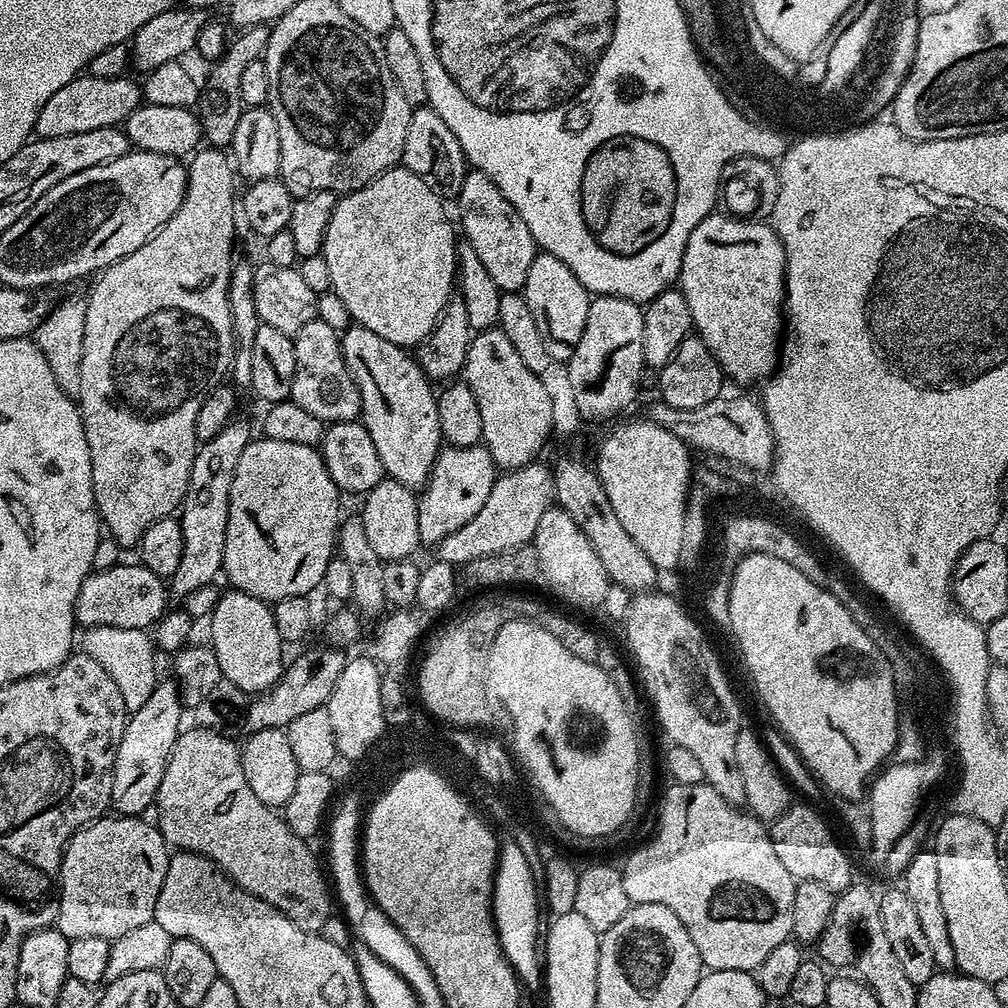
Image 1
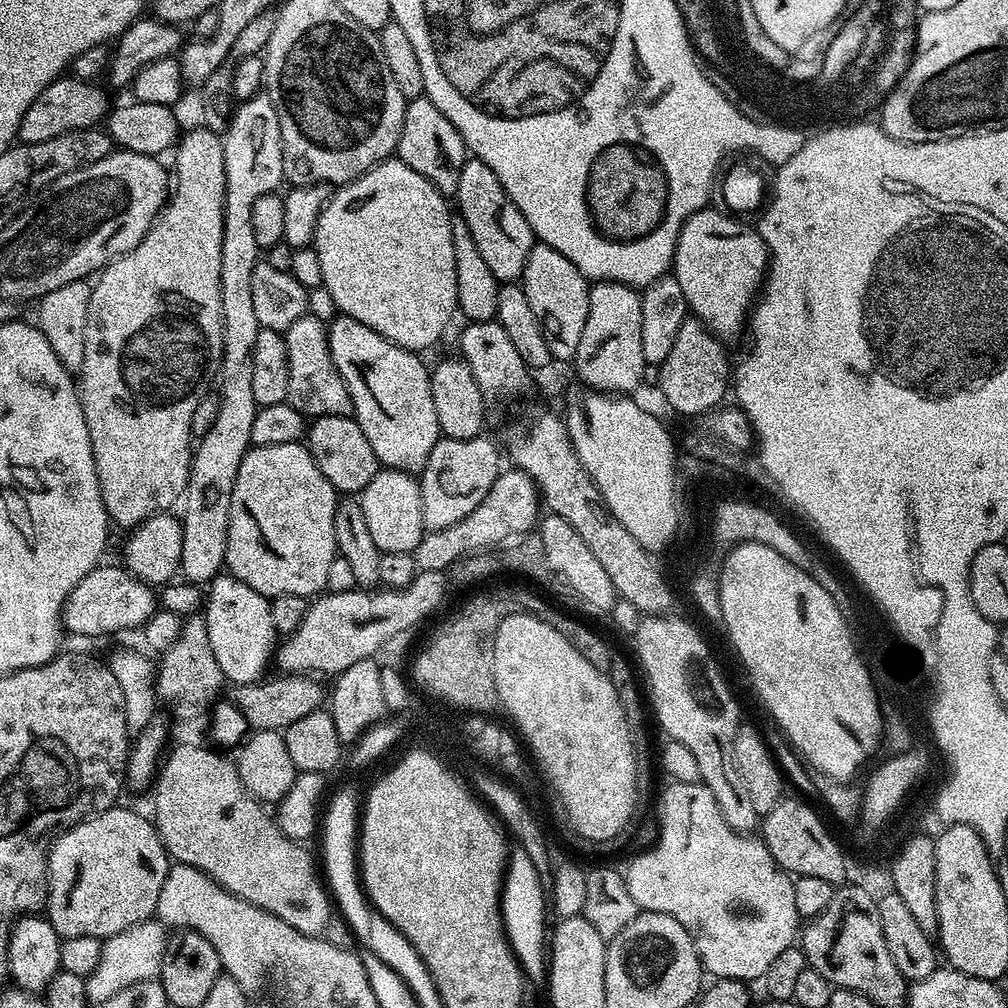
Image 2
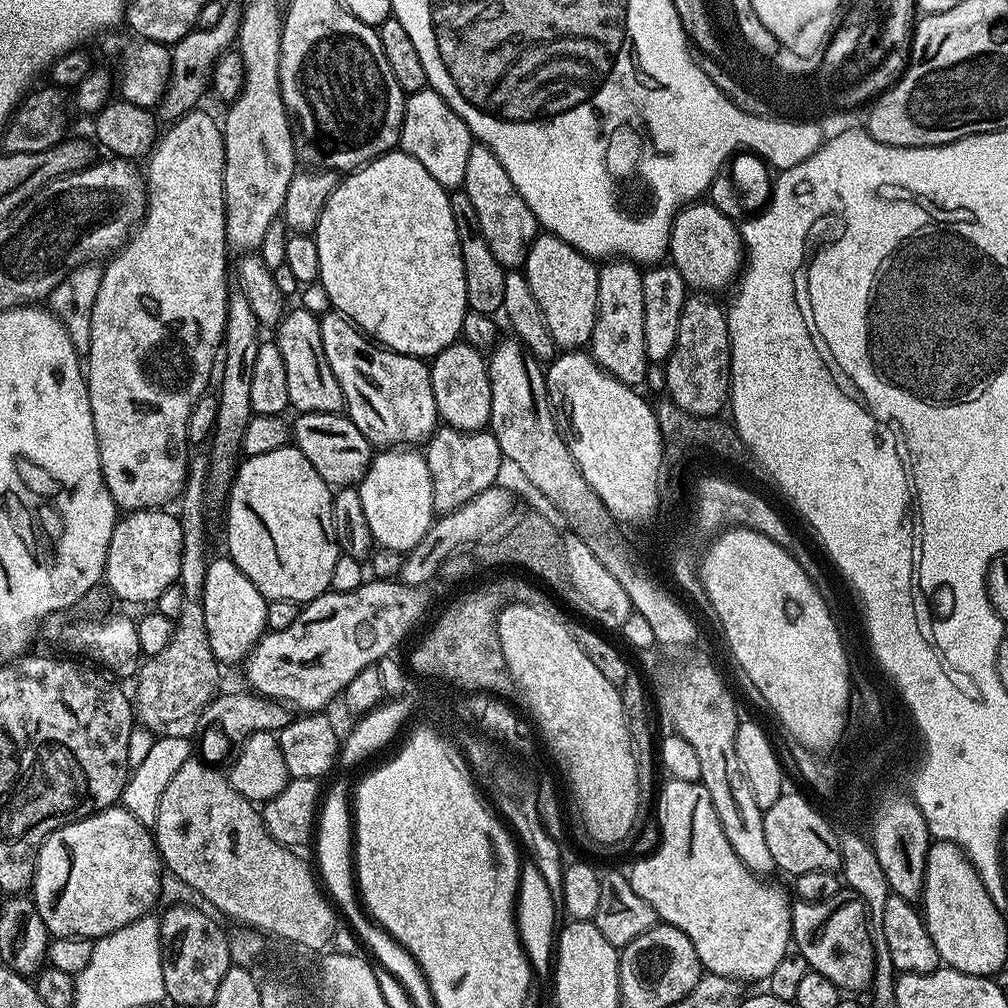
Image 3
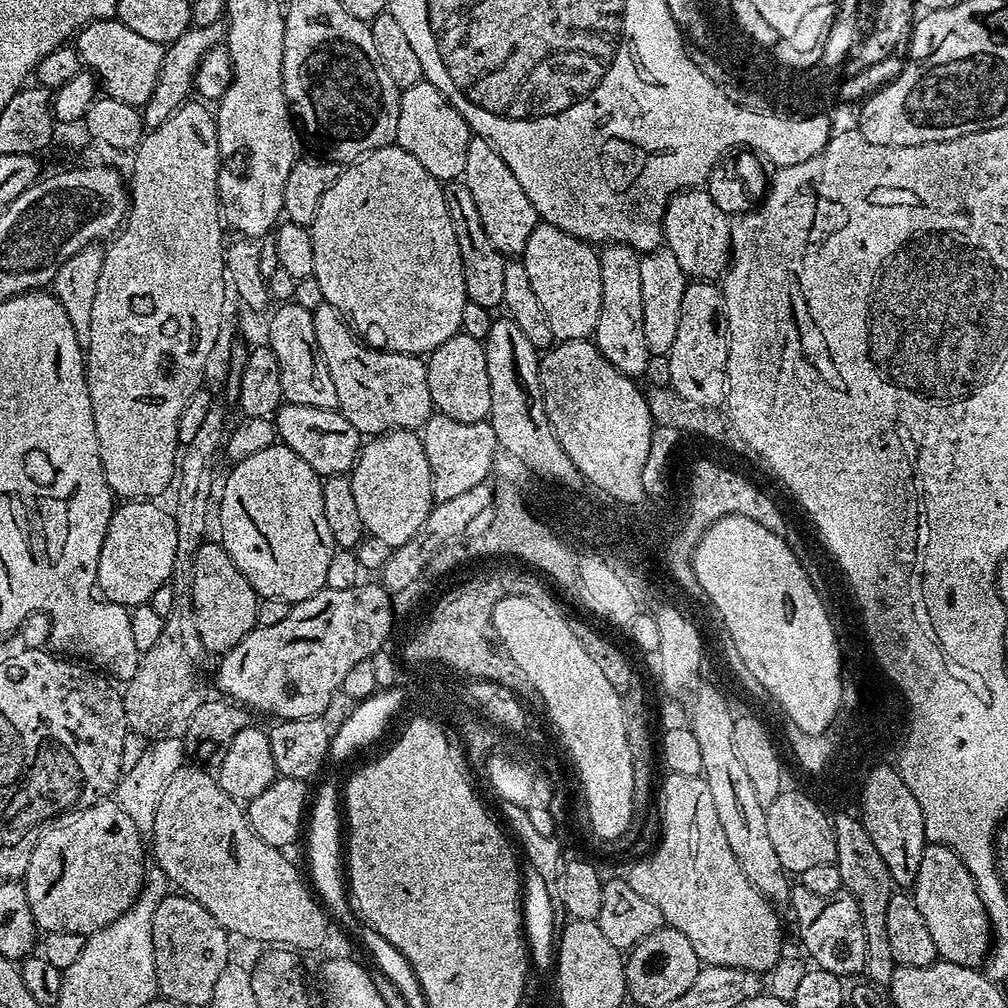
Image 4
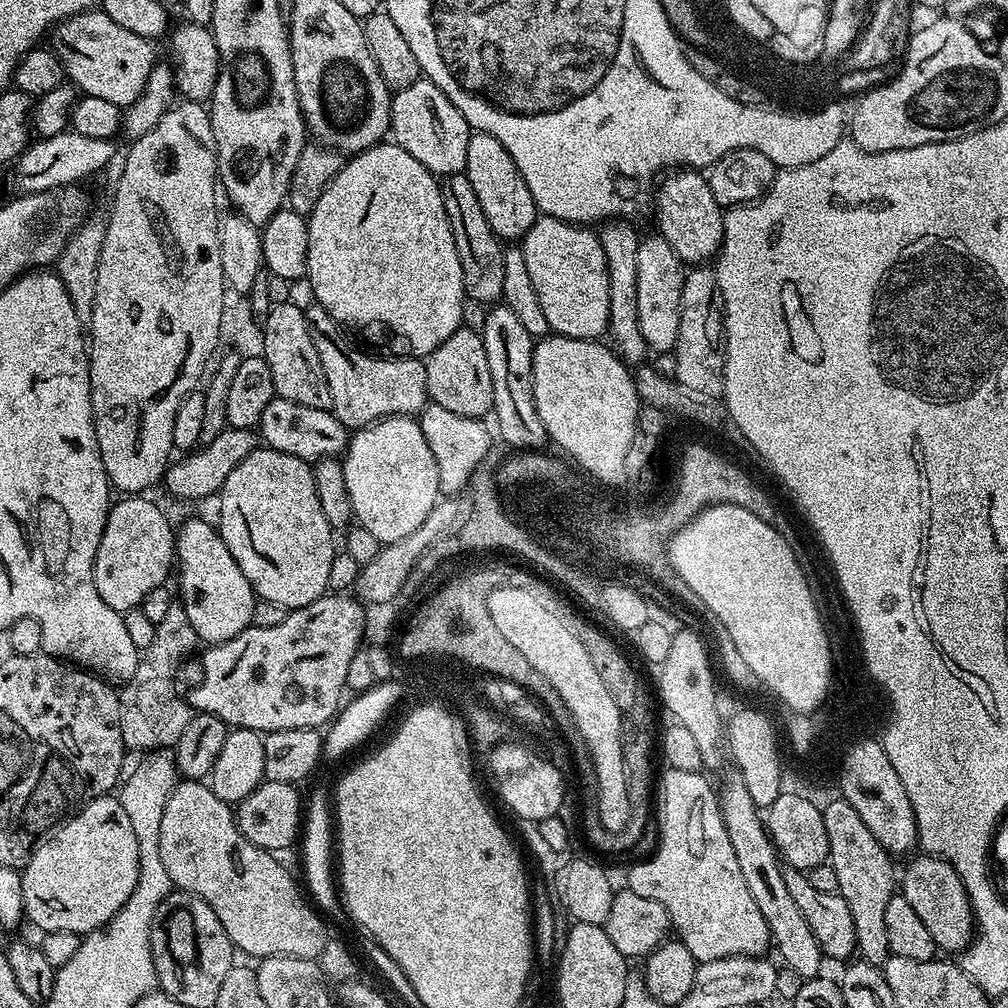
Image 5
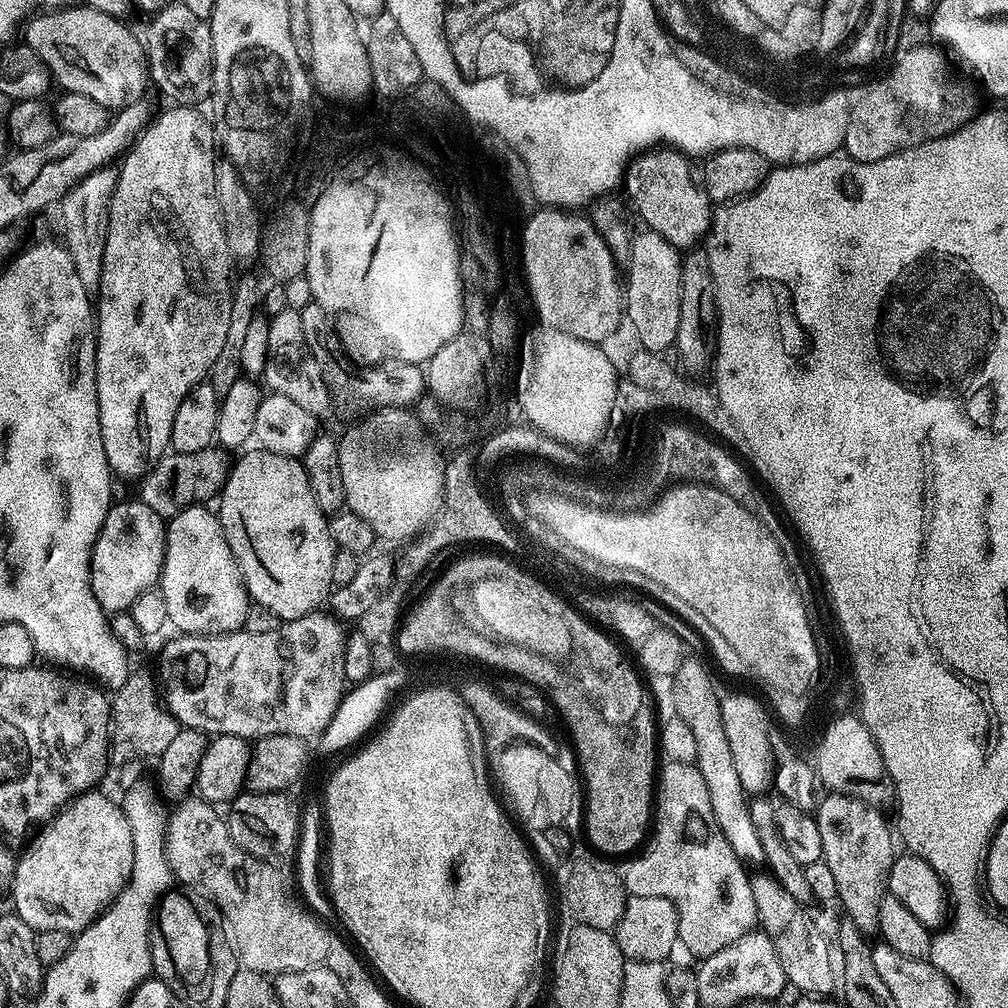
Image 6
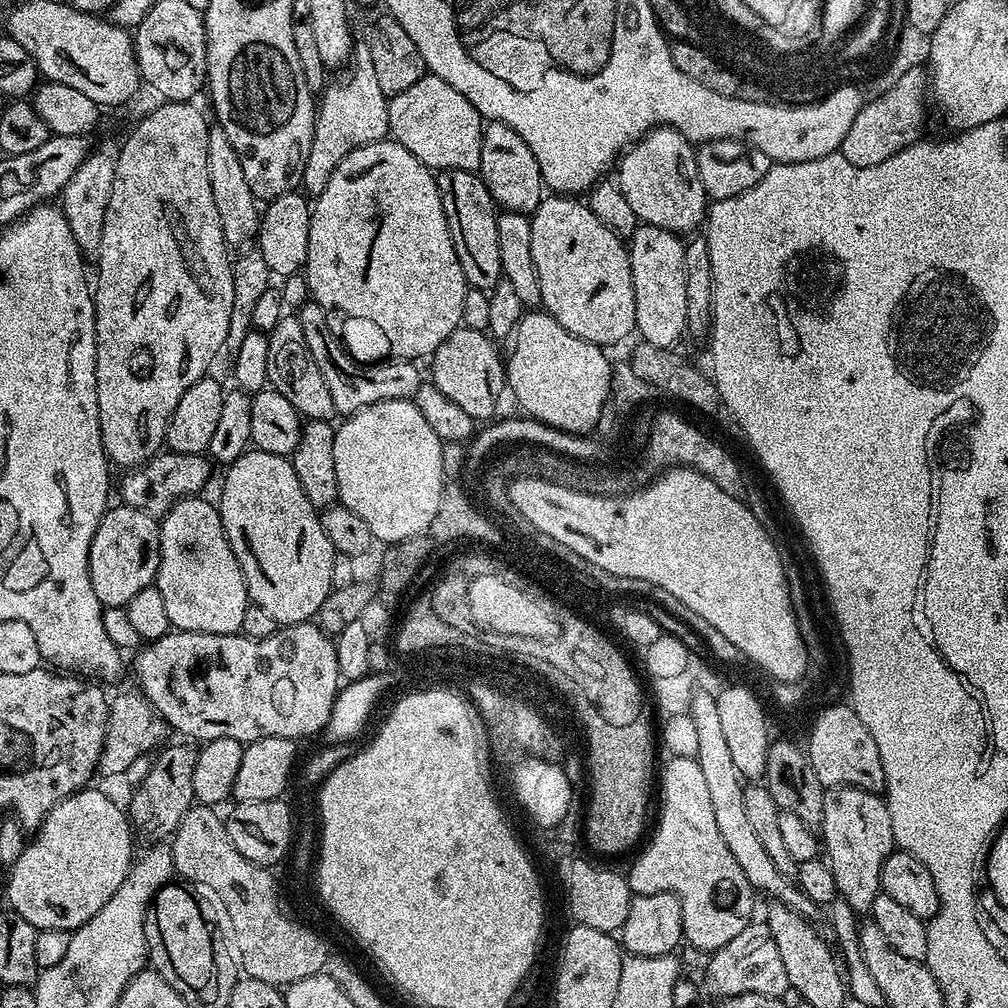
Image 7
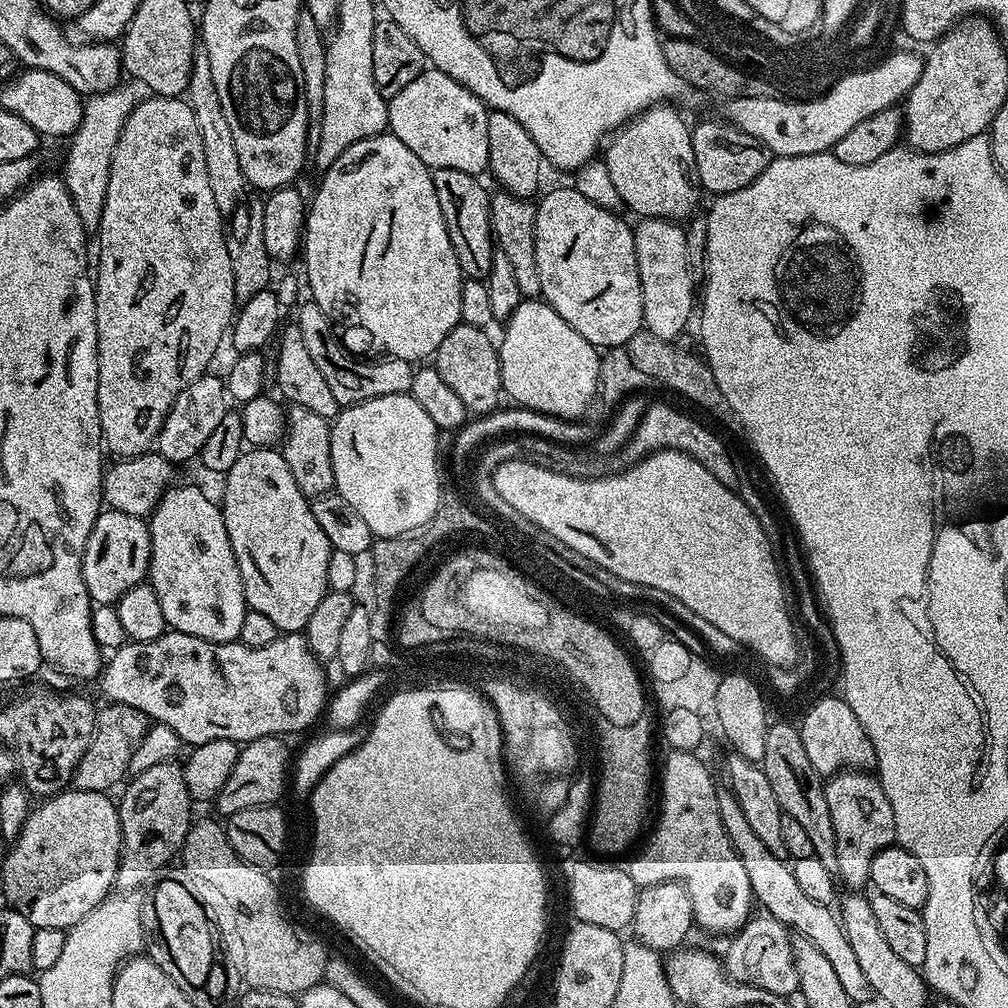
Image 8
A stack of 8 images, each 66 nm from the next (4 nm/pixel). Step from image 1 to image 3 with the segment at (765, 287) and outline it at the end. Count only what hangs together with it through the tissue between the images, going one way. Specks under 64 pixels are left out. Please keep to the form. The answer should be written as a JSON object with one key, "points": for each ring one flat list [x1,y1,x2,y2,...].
{"points":[[693,202,676,215,668,247,671,263,682,274,685,285,704,294,714,294,741,275,746,249,737,221,719,212,714,205,704,203]]}

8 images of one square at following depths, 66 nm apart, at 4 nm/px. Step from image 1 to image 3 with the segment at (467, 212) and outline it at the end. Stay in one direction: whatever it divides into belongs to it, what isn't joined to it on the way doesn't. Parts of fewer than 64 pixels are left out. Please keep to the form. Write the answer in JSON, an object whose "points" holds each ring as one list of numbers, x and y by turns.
{"points":[[487,148,484,152,473,152,471,149,469,160,472,160,472,168,466,168,464,184,472,184,470,200,476,200,476,204,480,204,480,212,475,212,475,218,484,220,484,224,478,225,479,230,500,265,506,270,519,269,528,256,529,246,538,234,533,212,514,190,509,175,490,149]]}

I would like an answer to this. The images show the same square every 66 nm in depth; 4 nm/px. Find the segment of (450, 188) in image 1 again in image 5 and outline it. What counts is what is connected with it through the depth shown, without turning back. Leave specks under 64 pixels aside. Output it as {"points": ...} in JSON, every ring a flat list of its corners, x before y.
{"points":[[421,78,414,82,414,86,401,88,393,95,391,139,406,150,410,158,418,158,418,162,422,162,422,166,437,178,464,172,466,150,473,133,458,106,454,106,454,102,450,102,450,98,446,98,432,80]]}

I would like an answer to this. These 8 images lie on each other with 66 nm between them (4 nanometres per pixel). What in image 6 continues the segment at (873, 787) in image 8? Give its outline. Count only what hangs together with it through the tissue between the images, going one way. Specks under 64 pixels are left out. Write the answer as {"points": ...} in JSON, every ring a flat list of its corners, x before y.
{"points":[[832,792,820,805,818,804,815,805,814,815,818,822,818,830,822,834,823,859,834,873,838,886,836,900,844,907,843,915,854,922,858,930,865,936,875,935,879,931,878,912,882,910,884,897,889,895,888,875,898,855,898,849,892,845,892,832,884,822,884,814,879,809,871,808,861,800,855,800,853,796]]}

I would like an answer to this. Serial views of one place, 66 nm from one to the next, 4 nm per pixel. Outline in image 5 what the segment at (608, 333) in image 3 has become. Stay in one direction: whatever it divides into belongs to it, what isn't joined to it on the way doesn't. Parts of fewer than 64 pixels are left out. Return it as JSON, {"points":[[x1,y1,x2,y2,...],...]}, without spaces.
{"points":[[617,218,605,223,599,229,598,235,602,250,606,254,606,270,610,278,608,332,610,337,612,336,611,343,614,345,615,351,629,365,636,366,643,361,640,359,643,358,644,352,649,351,649,346,642,338,642,330,638,330,638,246,642,236,628,224,631,223,627,219]]}

